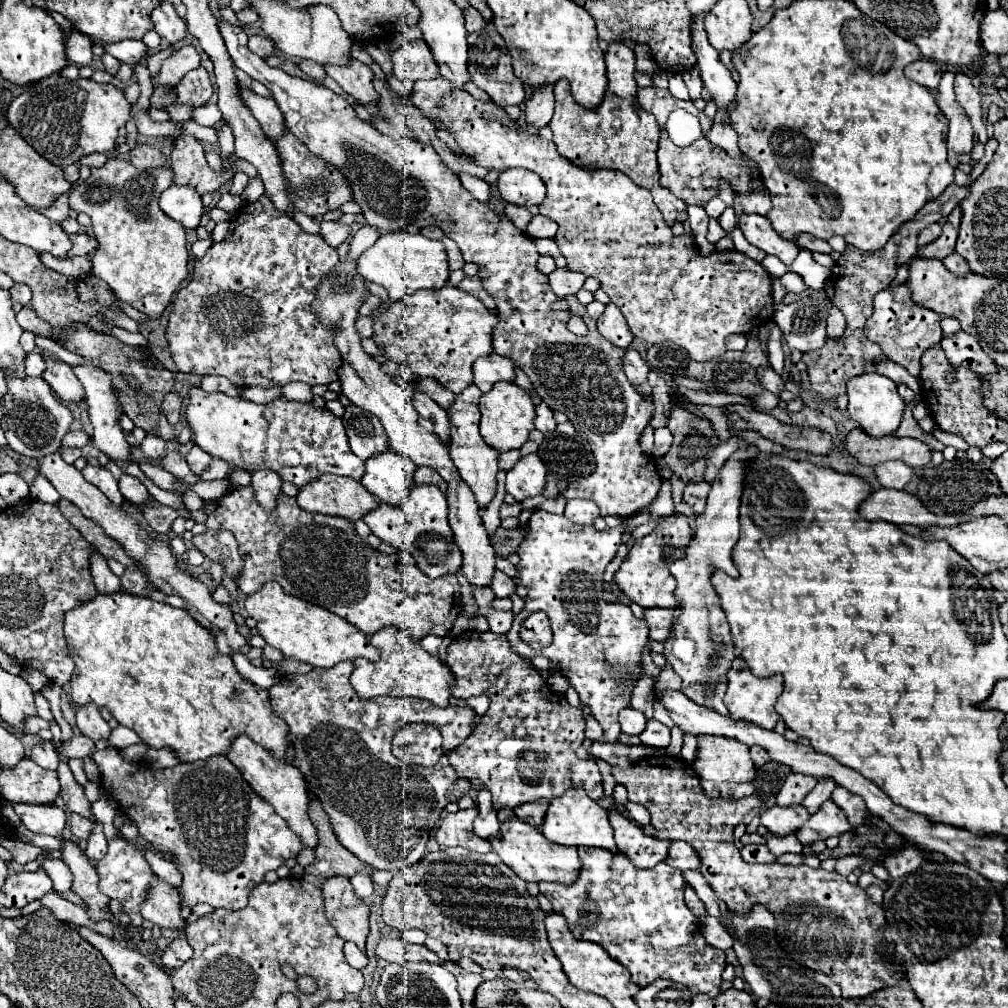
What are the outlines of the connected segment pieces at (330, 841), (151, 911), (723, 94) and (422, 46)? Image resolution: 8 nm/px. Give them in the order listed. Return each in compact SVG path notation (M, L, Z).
M313 798L309 804L309 816L317 828L319 846L315 850L315 862L307 866L305 872L323 878L333 878L333 876L353 878L357 872L365 872L365 864L357 860L357 856L347 852L347 848L343 848L337 836L333 834L329 816L325 816L325 810L321 808L321 802L317 798Z
M153 876L153 884L149 888L147 898L141 904L141 914L145 920L153 922L159 928L183 930L187 922L181 916L181 896L167 882Z
M705 14L695 16L691 24L691 40L693 52L697 56L697 68L701 70L701 78L711 98L717 102L717 108L729 112L737 84L731 78L731 72L723 66L719 52L709 44L705 32Z
M423 38L403 44L393 54L393 74L399 80L409 80L409 82L429 80L439 76L437 64Z

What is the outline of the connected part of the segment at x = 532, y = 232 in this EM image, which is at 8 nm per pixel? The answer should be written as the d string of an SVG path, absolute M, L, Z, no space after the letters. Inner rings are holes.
M533 216L525 228L525 234L529 238L553 238L557 232L557 222L549 220L547 216Z

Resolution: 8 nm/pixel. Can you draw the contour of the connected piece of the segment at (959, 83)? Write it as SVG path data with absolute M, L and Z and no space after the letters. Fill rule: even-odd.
M957 72L955 74L955 94L957 94L957 102L969 114L973 130L977 132L979 142L985 144L987 142L987 130L985 130L983 110L981 110L981 94L971 84L971 76L969 74L965 74L965 72Z

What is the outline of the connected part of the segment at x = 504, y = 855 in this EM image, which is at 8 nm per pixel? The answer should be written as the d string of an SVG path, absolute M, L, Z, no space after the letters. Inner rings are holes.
M511 816L511 820L501 824L501 838L491 840L491 846L493 846L493 852L497 852L501 860L509 868L513 868L513 872L525 882L559 882L559 884L569 886L573 884L573 880L577 880L579 870L581 870L577 848L559 846L545 840L545 836L537 828L533 828L527 822L521 822L515 816Z

